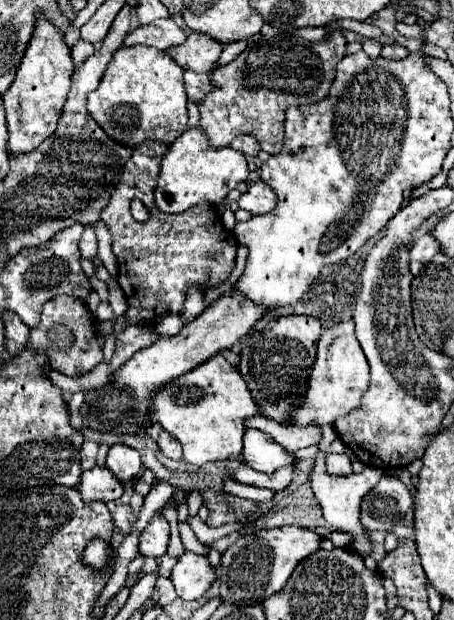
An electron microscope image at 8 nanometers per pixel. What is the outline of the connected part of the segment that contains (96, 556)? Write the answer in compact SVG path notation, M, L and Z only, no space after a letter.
M96 538L96 540L92 540L90 544L88 544L88 548L84 550L84 564L88 564L90 568L104 568L104 564L106 564L106 560L108 560L108 546L100 540L100 538Z

